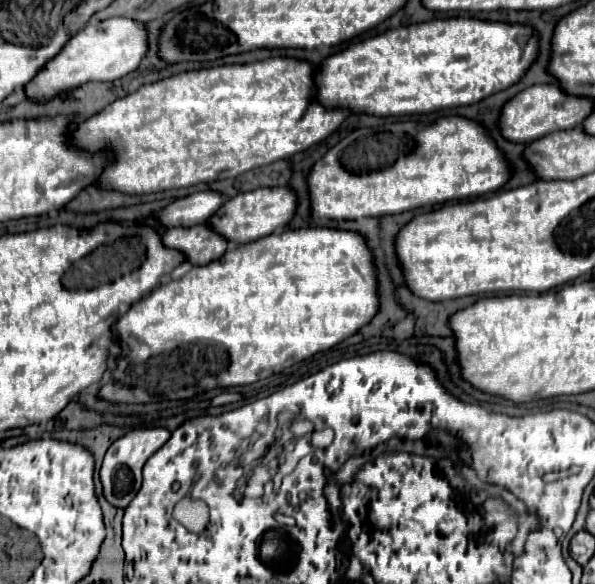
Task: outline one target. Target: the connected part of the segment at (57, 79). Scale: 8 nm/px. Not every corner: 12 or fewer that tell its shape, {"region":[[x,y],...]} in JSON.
{"region":[[89,22],[25,86],[47,100],[119,80],[149,52],[145,22]]}

